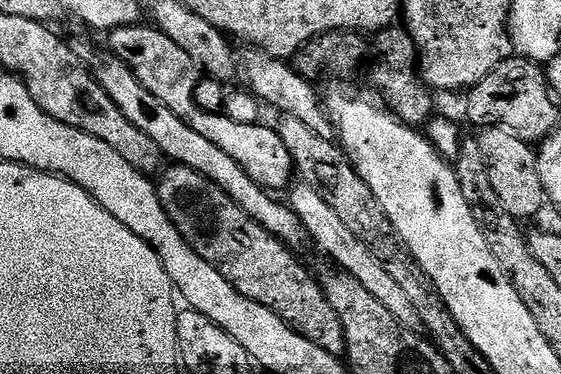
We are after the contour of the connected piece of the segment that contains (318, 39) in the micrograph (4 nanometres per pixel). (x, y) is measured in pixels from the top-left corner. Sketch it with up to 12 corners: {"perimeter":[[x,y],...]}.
{"perimeter":[[403,26],[369,39],[315,36],[296,53],[305,79],[368,80],[406,125],[427,125],[434,92]]}

